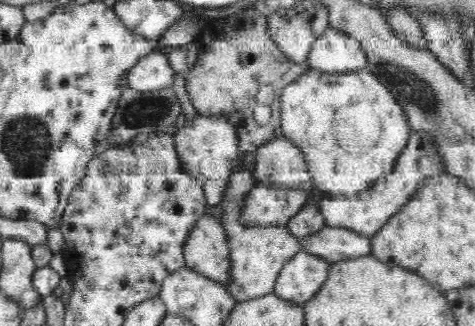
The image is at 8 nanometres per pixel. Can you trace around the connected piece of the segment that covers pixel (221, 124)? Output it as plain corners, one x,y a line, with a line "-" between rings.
197,115
182,128
173,130
173,134
183,168
203,185
208,206
216,206
232,174
232,164
240,154
234,125
224,116

